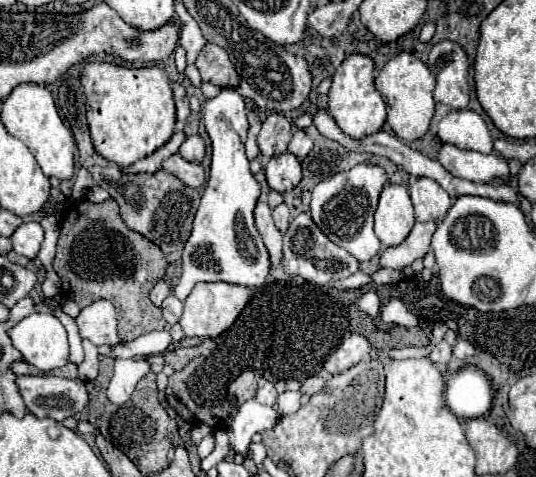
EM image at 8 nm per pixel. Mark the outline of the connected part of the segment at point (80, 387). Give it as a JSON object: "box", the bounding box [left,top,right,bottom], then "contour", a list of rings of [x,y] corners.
{"box":[18,374,88,422],"contour":[[[40,374],[40,376],[20,376],[18,378],[18,386],[22,390],[26,408],[32,414],[38,416],[48,416],[54,418],[58,422],[62,422],[68,416],[74,416],[78,412],[82,412],[88,404],[88,390],[86,384],[78,378],[70,380],[70,378],[62,378],[62,376],[50,376],[50,374]]]}

